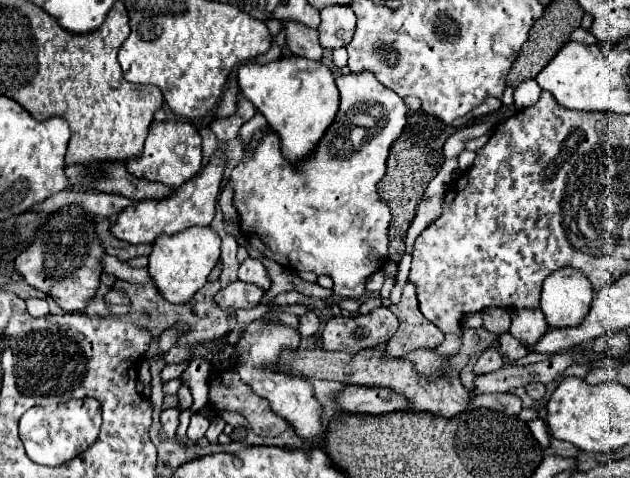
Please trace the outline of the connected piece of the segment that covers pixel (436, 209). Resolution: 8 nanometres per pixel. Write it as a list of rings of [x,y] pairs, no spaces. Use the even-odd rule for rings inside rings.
[[[432,196],[428,200],[424,200],[420,206],[418,206],[418,212],[416,212],[416,218],[412,220],[410,228],[408,228],[408,236],[406,236],[406,252],[412,252],[412,246],[418,238],[418,234],[430,226],[438,214],[442,214],[442,196]]]

